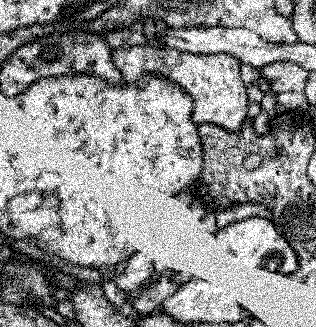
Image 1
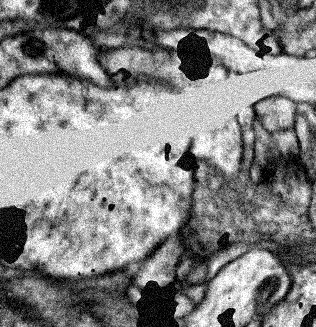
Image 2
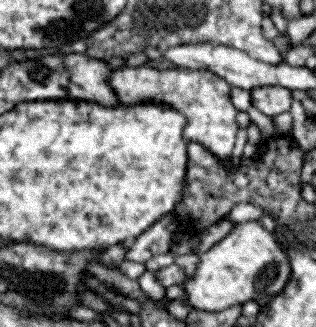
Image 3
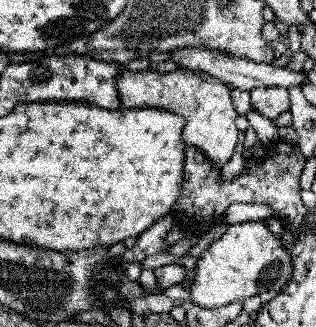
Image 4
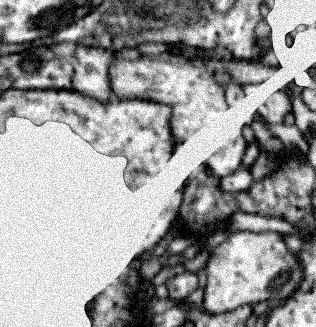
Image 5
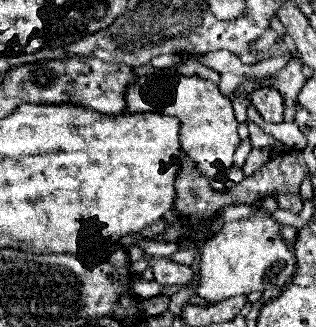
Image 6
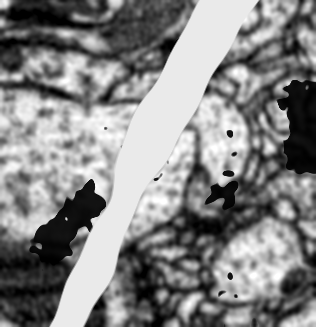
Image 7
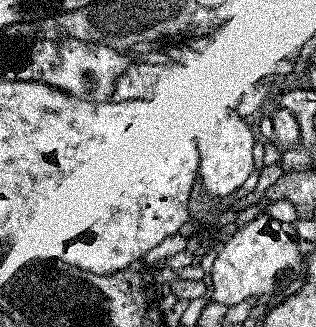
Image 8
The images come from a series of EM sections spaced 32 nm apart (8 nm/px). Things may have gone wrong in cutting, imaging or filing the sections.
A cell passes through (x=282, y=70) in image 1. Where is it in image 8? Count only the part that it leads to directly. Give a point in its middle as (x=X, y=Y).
(x=285, y=131)

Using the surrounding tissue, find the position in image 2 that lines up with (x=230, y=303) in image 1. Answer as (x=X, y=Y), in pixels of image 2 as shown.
(x=241, y=310)

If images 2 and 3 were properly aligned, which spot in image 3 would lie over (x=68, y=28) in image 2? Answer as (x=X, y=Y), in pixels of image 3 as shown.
(x=73, y=51)

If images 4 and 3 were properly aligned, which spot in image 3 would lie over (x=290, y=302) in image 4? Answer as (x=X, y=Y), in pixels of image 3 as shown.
(x=290, y=302)

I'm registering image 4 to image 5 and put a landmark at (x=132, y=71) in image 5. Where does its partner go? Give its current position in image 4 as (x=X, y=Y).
(x=143, y=83)

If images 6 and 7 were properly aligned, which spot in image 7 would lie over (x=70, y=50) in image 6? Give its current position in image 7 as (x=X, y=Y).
(x=39, y=31)

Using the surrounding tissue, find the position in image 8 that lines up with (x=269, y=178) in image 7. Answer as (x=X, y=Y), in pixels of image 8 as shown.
(x=270, y=184)

